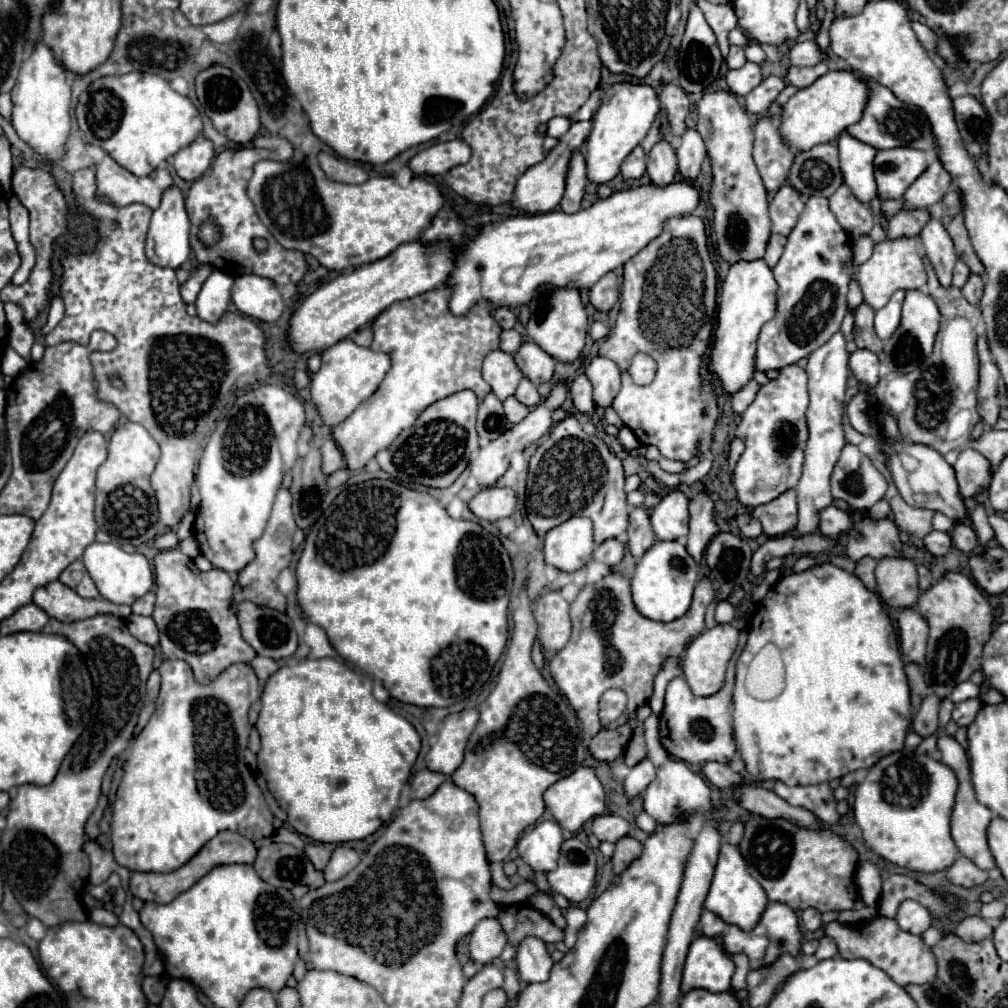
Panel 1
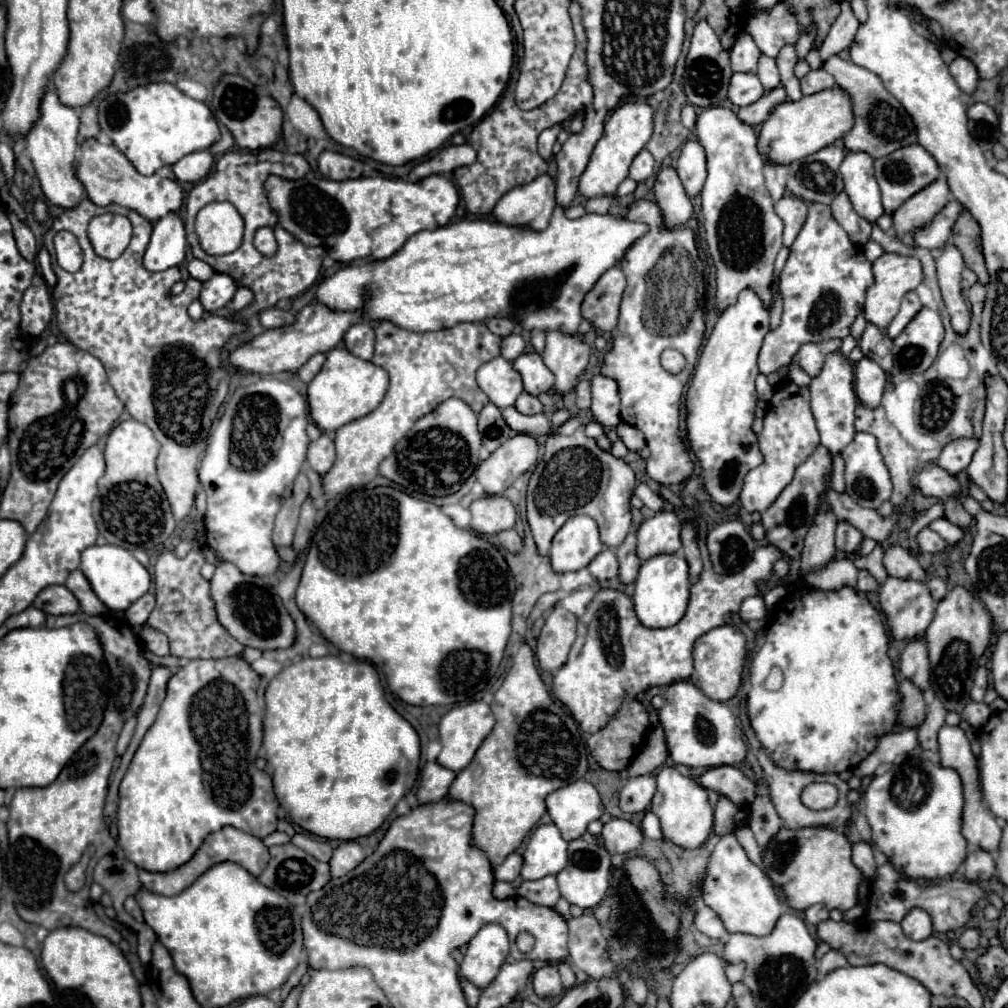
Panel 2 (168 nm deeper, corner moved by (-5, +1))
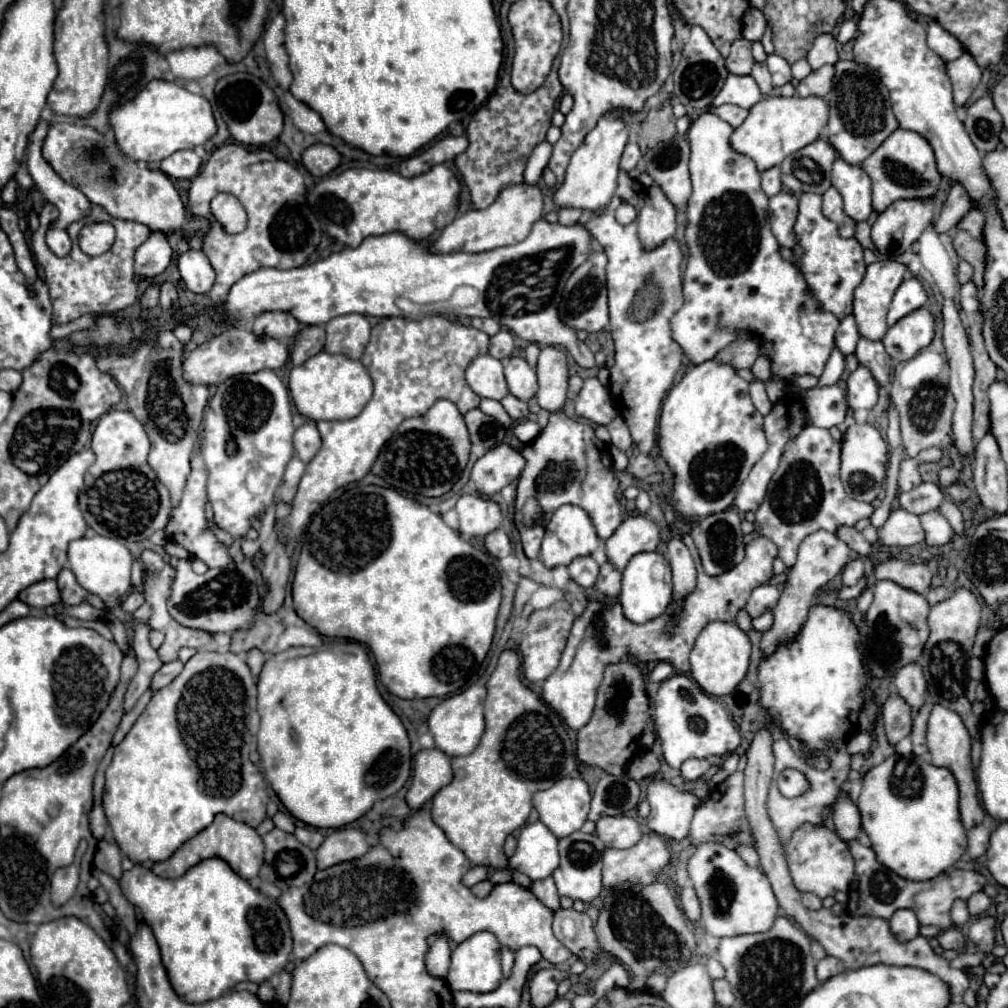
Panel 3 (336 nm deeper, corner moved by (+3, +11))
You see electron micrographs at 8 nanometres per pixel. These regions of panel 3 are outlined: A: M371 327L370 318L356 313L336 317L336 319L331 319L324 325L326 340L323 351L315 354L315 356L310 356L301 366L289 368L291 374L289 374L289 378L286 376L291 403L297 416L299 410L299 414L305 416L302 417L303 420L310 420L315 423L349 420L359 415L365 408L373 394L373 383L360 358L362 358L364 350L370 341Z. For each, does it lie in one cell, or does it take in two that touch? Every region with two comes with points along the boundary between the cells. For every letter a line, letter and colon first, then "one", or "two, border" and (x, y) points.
A: two, border (323, 351), (334, 354), (340, 353), (359, 360)

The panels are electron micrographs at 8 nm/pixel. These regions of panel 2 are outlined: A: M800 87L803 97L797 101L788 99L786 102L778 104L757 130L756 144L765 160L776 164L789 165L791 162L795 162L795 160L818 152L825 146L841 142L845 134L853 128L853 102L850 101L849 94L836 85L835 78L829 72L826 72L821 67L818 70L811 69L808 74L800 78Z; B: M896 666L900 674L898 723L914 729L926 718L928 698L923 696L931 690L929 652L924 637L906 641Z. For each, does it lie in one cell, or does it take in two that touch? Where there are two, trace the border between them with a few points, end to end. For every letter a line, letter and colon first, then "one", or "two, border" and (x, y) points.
A: two, border (835, 85), (819, 91), (803, 95)
B: two, border (900, 676), (906, 677), (926, 692)

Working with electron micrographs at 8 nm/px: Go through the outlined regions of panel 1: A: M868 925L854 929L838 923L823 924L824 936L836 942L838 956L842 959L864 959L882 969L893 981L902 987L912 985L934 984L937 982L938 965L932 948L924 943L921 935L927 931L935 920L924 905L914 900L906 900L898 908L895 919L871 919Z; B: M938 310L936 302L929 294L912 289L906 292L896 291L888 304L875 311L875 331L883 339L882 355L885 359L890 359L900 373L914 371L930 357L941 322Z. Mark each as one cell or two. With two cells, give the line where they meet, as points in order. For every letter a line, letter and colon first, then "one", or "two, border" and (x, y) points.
A: two, border (895, 919), (902, 930), (920, 936)
B: two, border (905, 292), (900, 312), (900, 322), (890, 336), (883, 340)

